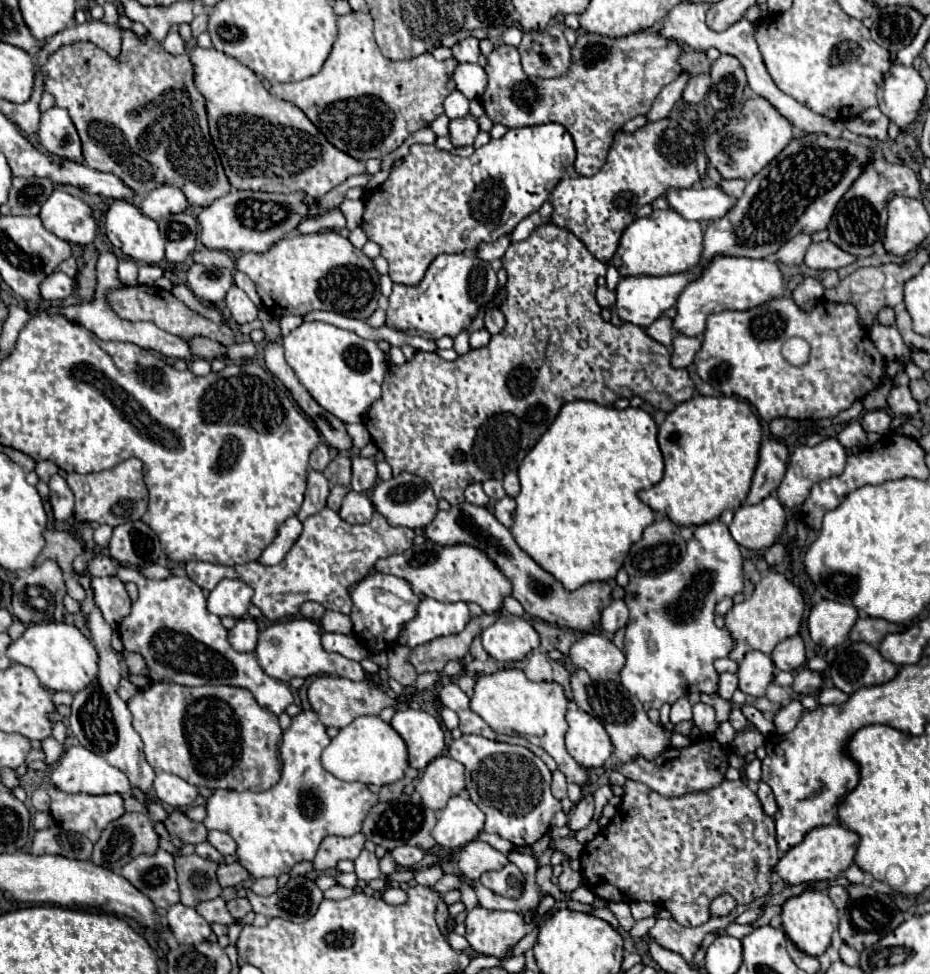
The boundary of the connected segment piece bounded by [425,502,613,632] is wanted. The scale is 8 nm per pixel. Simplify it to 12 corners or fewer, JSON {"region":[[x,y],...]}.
{"region":[[469,502],[439,510],[429,540],[473,544],[511,580],[525,612],[601,630],[607,582],[567,592],[513,534]]}

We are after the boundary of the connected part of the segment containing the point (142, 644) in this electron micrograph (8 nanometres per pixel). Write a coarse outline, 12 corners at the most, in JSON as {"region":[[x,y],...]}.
{"region":[[119,566],[139,598],[119,624],[153,682],[237,686],[293,704],[255,654],[227,642],[189,578]]}

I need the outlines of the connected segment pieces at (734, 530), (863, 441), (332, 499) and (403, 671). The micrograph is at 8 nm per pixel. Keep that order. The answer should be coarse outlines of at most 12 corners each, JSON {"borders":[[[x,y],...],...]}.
{"borders":[[[775,496],[741,506],[729,530],[749,550],[773,546],[785,530]],[[853,420],[839,432],[845,448],[865,448],[867,432]],[[333,486],[327,506],[337,512],[345,498],[345,486]],[[399,646],[387,652],[389,676],[401,686],[413,686],[415,668],[407,662],[411,648]]]}

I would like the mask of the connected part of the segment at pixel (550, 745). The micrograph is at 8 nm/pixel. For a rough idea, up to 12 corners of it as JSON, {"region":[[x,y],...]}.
{"region":[[505,668],[477,678],[471,710],[493,732],[539,740],[567,782],[587,770],[563,748],[557,682]]}

